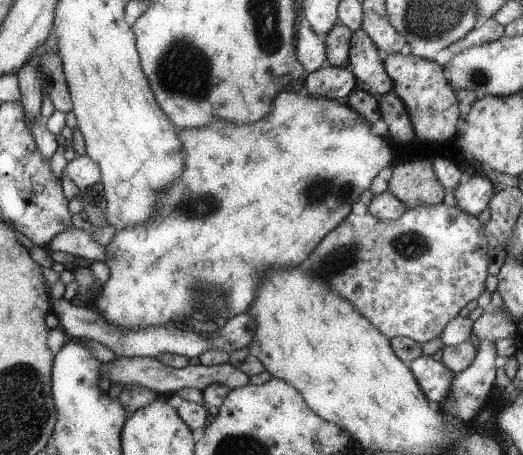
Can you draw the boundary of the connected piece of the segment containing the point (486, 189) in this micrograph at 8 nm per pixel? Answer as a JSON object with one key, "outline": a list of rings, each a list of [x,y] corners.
{"outline":[[[476,174],[473,177],[467,177],[458,184],[454,195],[458,206],[470,215],[478,216],[489,206],[489,201],[496,192],[497,189],[491,179],[483,174]]]}

